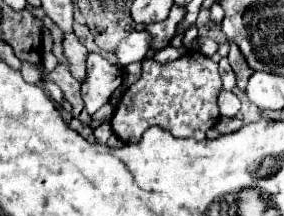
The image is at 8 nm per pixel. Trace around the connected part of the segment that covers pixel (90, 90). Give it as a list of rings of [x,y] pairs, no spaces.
[[[87,54],[87,78],[81,84],[81,98],[85,102],[85,110],[93,116],[103,104],[109,102],[113,90],[121,84],[121,68],[107,62],[101,54]]]

